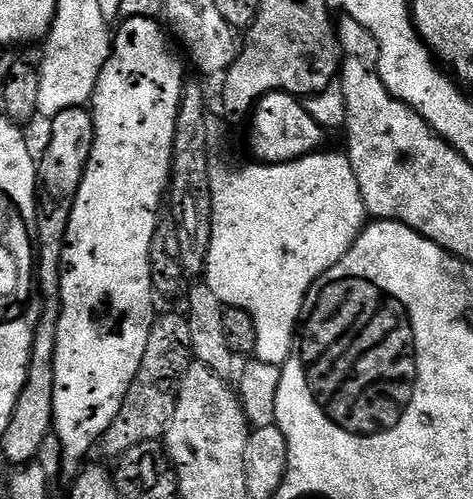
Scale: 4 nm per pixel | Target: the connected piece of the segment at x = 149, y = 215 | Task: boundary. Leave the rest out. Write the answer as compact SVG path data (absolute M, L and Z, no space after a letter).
M124 18L118 24L119 32L116 30L113 35L113 46L111 55L107 59L107 64L103 67L103 72L99 74L99 80L95 86L95 93L91 97L89 104L91 116L95 122L95 140L91 156L87 162L87 168L83 174L81 185L77 189L75 199L71 202L71 216L67 226L67 242L63 244L63 265L59 276L59 300L61 301L61 313L59 314L59 324L57 325L57 345L55 346L55 372L53 373L53 434L59 438L60 445L63 447L62 470L75 473L80 470L79 462L86 457L96 446L105 432L109 429L121 410L121 405L126 400L130 385L137 376L138 369L141 368L141 361L145 355L145 347L149 342L151 326L155 323L157 309L155 309L156 296L153 294L151 286L151 266L149 265L149 241L153 241L157 218L155 210L159 207L159 202L164 202L165 196L169 191L171 182L171 158L173 157L173 137L175 136L175 122L179 112L179 102L185 82L183 67L179 64L177 56L171 52L171 47L167 44L169 35L154 18Z

